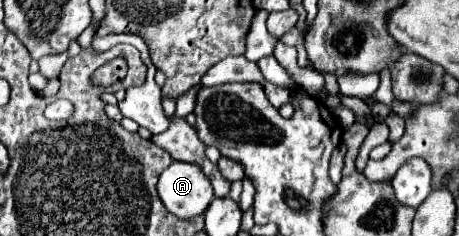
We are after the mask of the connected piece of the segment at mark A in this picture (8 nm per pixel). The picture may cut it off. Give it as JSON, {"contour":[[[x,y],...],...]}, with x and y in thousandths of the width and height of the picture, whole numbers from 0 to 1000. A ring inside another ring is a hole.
{"contour":[[[379,678],[344,754],[344,831],[379,915],[418,924],[453,881],[466,805],[436,703]]]}

